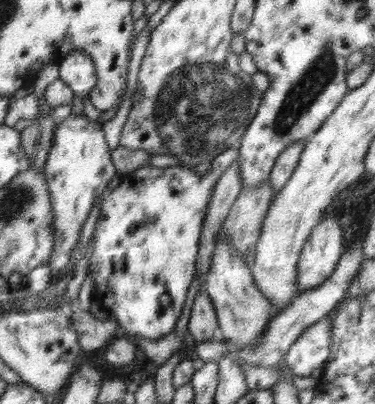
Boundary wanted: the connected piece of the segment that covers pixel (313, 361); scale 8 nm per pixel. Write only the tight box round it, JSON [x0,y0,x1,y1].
[285,307,337,377]

